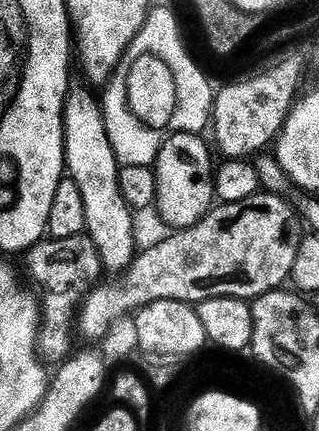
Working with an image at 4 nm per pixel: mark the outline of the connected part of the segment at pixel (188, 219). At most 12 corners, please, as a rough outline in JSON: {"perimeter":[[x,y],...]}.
{"perimeter":[[200,133],[157,146],[156,212],[190,229],[214,208],[215,160]]}

